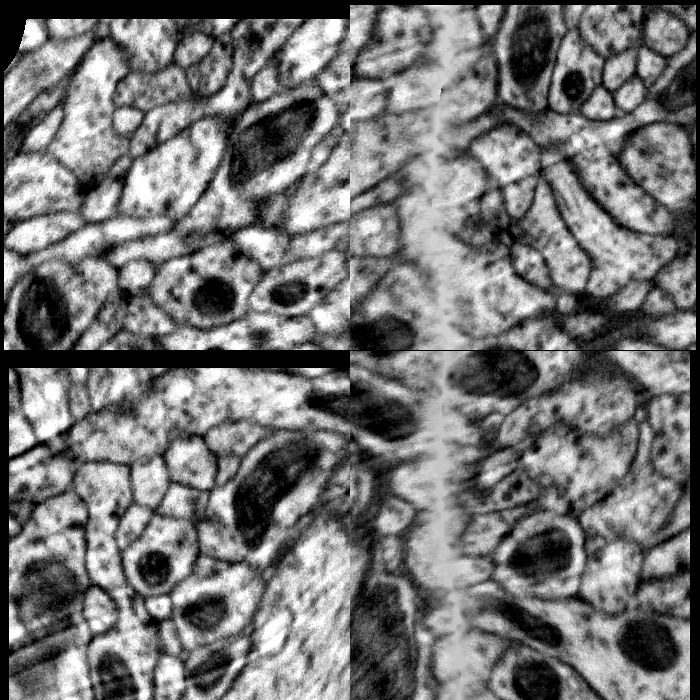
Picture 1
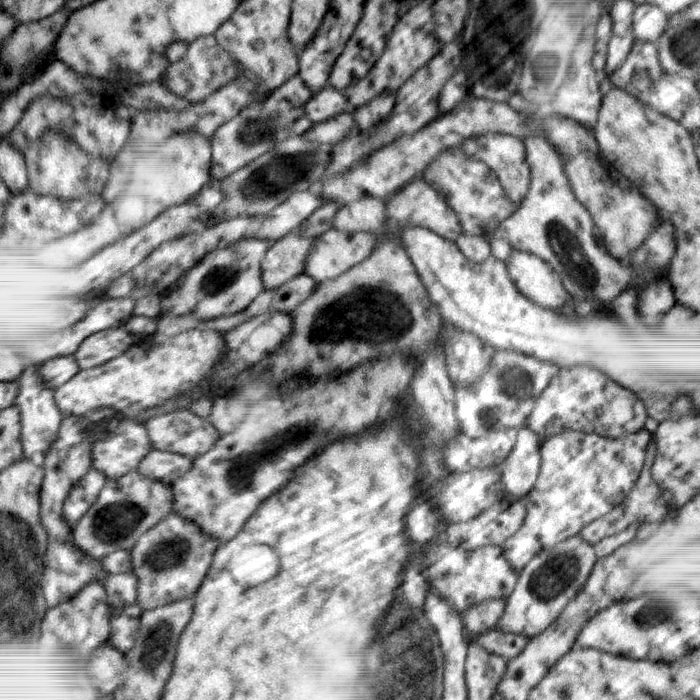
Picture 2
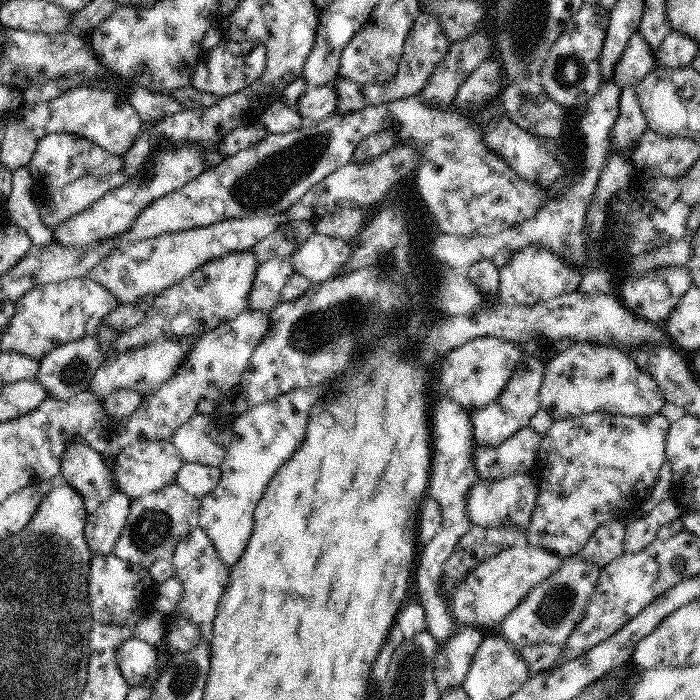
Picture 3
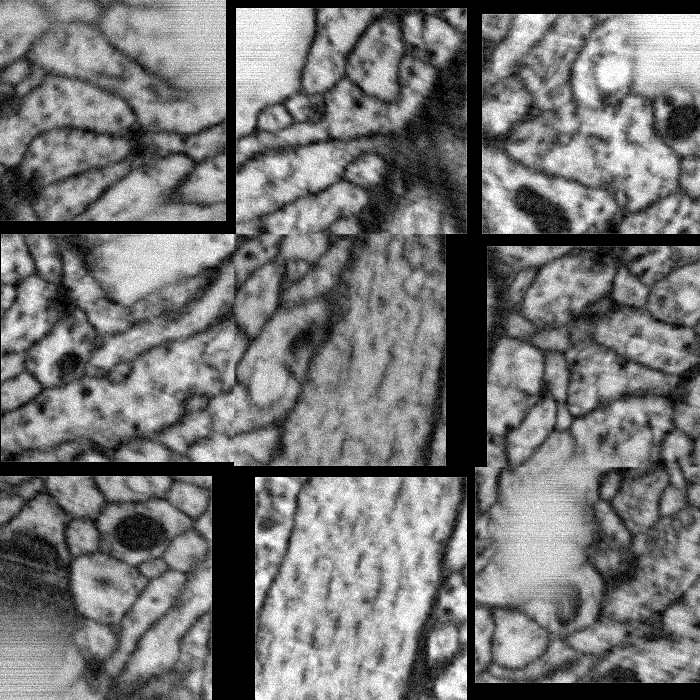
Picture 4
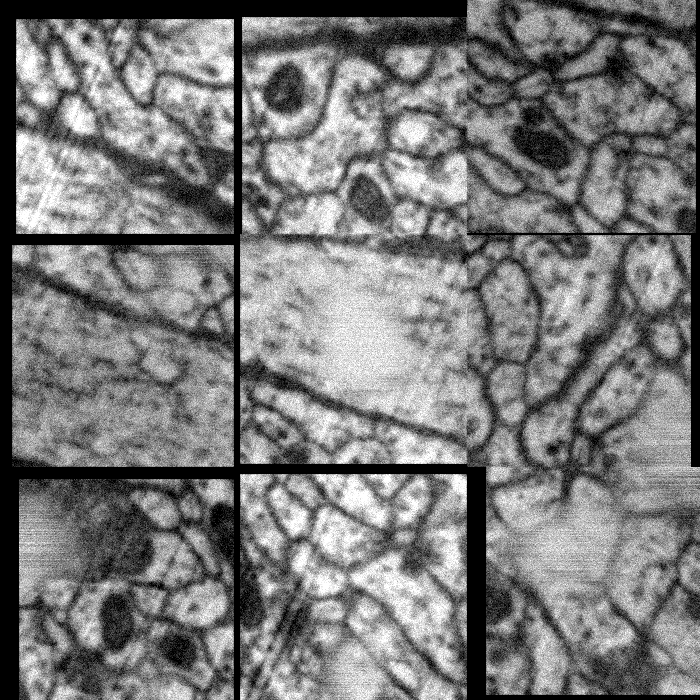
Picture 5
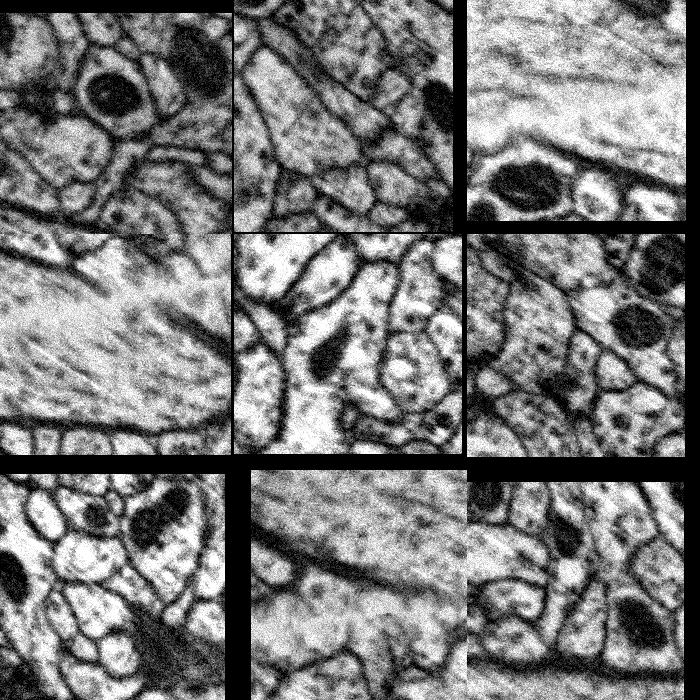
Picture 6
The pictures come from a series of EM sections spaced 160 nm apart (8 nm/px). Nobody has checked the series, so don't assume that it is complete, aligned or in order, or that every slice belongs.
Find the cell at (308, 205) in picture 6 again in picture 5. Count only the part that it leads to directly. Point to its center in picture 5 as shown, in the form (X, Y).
(409, 506)

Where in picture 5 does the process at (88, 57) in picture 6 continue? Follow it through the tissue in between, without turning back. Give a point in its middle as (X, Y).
(521, 133)

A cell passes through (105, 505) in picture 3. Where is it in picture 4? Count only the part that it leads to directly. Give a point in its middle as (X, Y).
(82, 534)

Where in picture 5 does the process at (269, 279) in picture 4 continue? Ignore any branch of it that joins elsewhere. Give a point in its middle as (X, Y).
(142, 273)

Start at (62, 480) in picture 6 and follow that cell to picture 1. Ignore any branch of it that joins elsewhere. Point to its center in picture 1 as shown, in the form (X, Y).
(220, 600)

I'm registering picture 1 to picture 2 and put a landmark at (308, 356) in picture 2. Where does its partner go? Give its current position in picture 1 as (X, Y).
(307, 383)

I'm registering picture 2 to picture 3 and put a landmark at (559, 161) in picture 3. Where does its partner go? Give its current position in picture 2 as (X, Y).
(550, 156)

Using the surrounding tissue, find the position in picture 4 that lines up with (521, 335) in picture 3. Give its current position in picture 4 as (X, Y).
(540, 347)

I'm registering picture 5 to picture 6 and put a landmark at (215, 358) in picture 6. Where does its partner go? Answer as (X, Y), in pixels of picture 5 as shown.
(253, 332)

